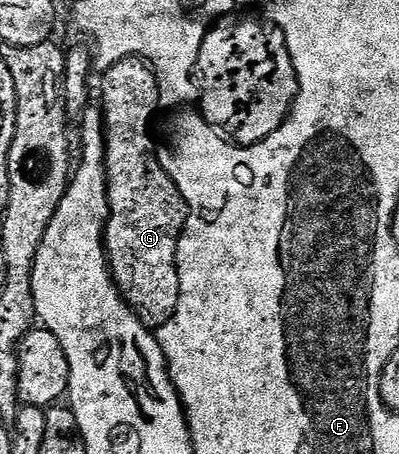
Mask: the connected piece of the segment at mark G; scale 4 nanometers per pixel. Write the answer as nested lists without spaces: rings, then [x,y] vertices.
[[[124,59],[103,73],[101,104],[107,138],[105,141],[105,184],[109,198],[109,220],[105,223],[105,253],[113,281],[121,296],[133,308],[138,321],[147,328],[167,325],[176,313],[181,296],[181,282],[177,268],[177,250],[185,232],[189,206],[179,193],[175,181],[163,169],[157,157],[158,140],[153,140],[153,118],[158,118],[161,90],[157,75],[144,59]]]

